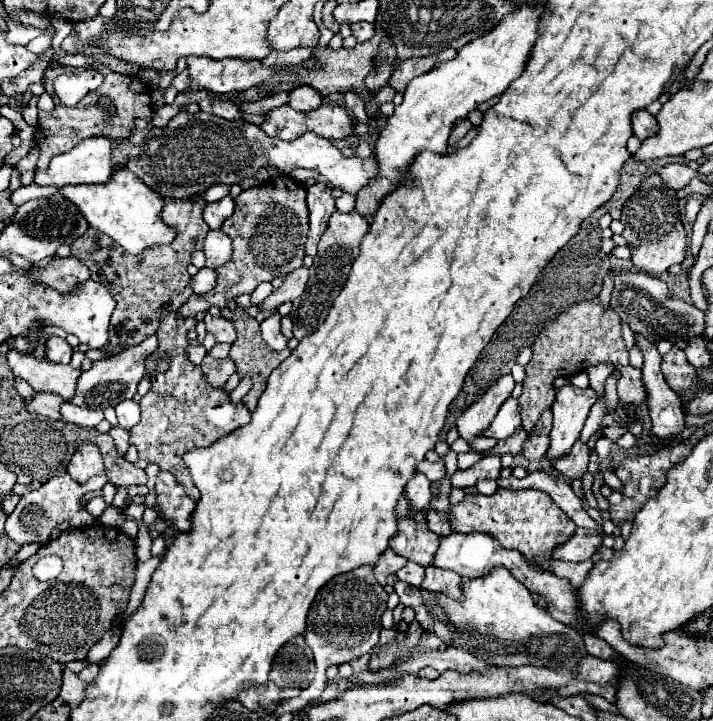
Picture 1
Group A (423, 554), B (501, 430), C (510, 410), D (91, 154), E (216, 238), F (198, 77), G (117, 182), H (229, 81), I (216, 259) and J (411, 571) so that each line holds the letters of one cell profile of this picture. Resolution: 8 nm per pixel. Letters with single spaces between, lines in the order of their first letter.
A
B C
D
E I
F H
G
J

